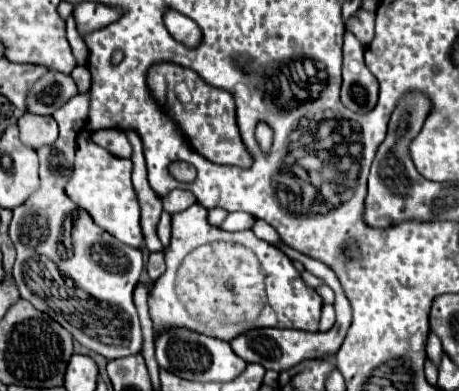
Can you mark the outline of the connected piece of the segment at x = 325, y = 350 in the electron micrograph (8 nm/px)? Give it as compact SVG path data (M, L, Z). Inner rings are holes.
M304 256L302 258L302 264L308 272L312 272L314 276L318 276L320 280L324 280L334 292L336 292L336 324L328 330L328 332L302 332L302 330L280 330L280 328L260 328L260 330L250 330L246 334L240 334L238 338L234 338L230 342L232 350L246 362L258 362L262 364L266 370L274 370L274 372L282 372L286 368L292 368L294 364L302 362L302 360L310 360L310 358L322 358L326 354L336 354L338 348L342 346L344 342L344 334L348 332L350 328L350 322L352 322L352 308L338 284L338 278L336 274L322 262L316 262L314 258L308 258Z

